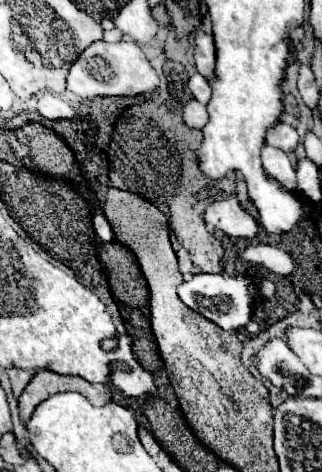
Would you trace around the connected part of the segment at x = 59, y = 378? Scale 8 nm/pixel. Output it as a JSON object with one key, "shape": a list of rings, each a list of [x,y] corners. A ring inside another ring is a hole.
{"shape":[[[37,371],[33,379],[27,383],[23,393],[19,395],[19,419],[27,423],[35,407],[45,401],[47,397],[61,393],[61,391],[79,391],[95,405],[105,405],[107,397],[95,389],[89,381],[75,377],[75,375],[59,375],[53,371]]]}

